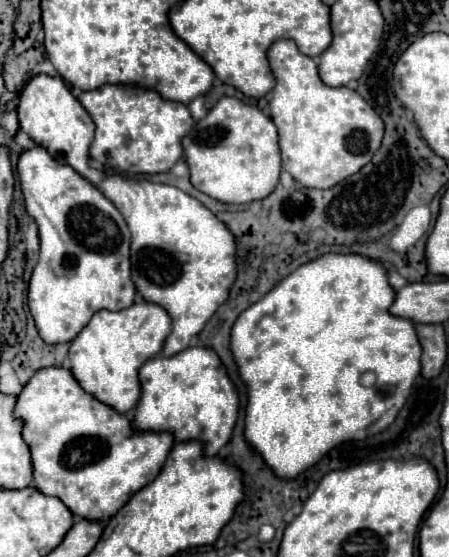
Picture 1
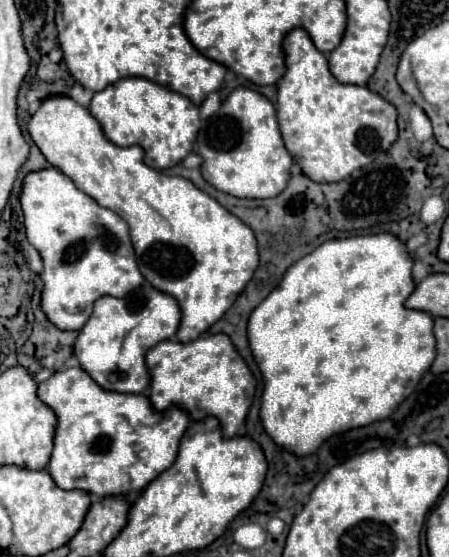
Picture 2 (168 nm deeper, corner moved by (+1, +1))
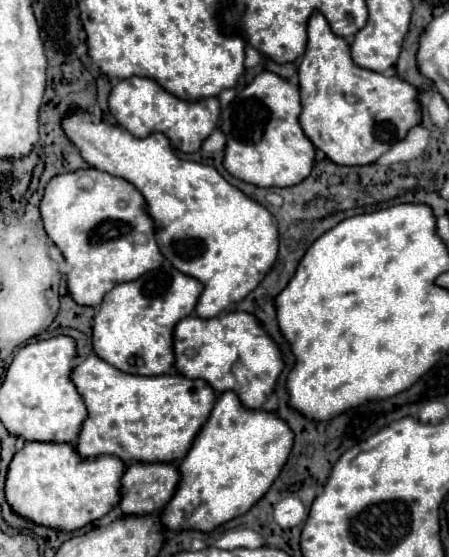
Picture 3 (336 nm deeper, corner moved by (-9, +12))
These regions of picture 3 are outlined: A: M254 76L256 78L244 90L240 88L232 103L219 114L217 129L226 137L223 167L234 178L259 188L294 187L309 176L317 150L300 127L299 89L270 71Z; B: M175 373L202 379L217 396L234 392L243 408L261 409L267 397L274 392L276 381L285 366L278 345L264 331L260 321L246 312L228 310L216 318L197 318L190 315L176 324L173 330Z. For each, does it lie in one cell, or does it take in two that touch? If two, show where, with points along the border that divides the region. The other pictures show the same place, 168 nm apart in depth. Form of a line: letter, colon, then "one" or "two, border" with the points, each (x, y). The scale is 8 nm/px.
A: one
B: one

